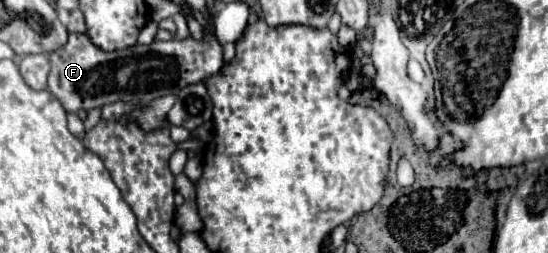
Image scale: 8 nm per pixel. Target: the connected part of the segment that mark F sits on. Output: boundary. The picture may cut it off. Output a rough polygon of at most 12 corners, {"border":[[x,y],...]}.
{"border":[[87,35],[49,53],[67,113],[153,101],[223,69],[223,47],[153,41],[119,51]]}

